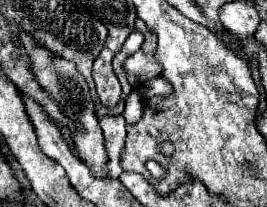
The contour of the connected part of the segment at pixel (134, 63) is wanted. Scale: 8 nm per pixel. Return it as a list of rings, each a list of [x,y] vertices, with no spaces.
[[[136,20],[136,30],[140,30],[146,40],[144,40],[142,48],[136,54],[128,56],[124,60],[124,64],[122,64],[122,70],[126,72],[126,78],[128,78],[128,82],[130,82],[132,88],[144,86],[148,80],[160,76],[160,72],[162,72],[160,64],[154,58],[154,52],[156,52],[156,34],[150,32],[142,20]]]

